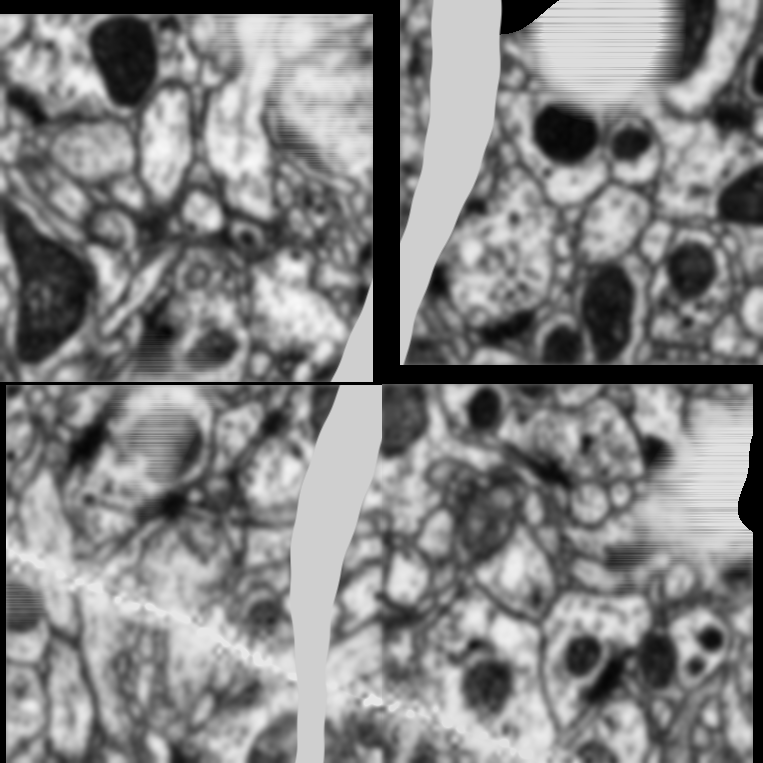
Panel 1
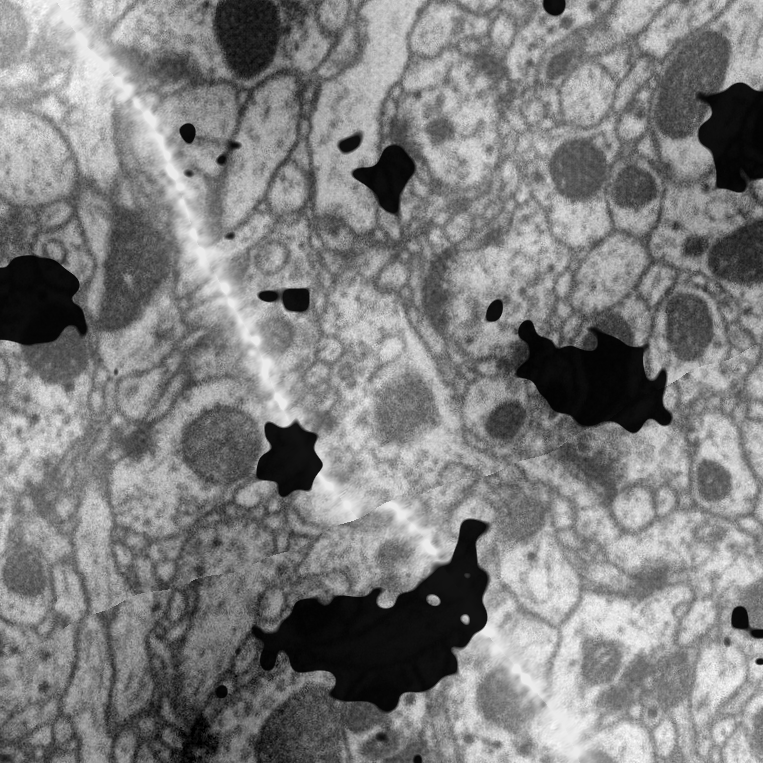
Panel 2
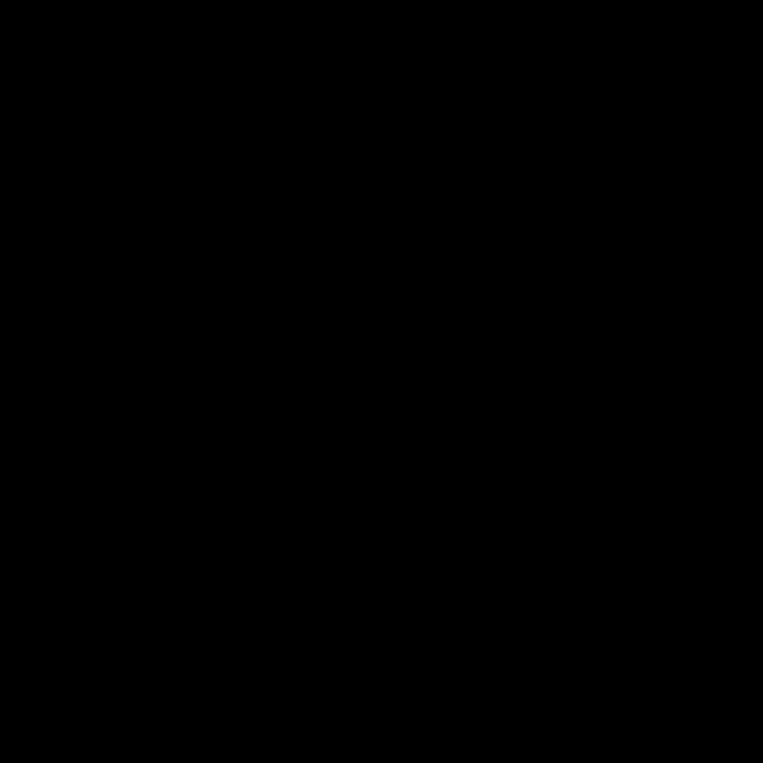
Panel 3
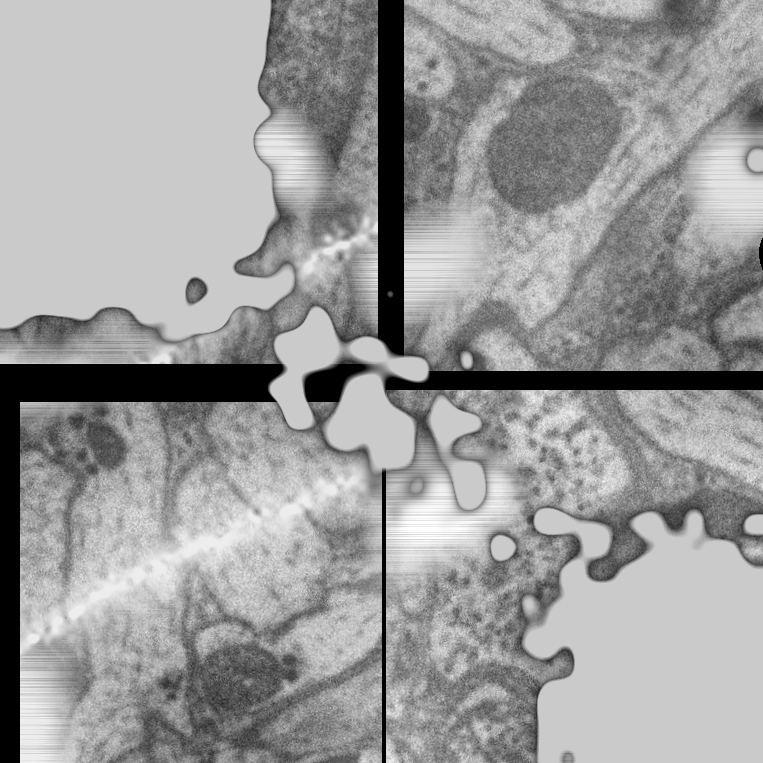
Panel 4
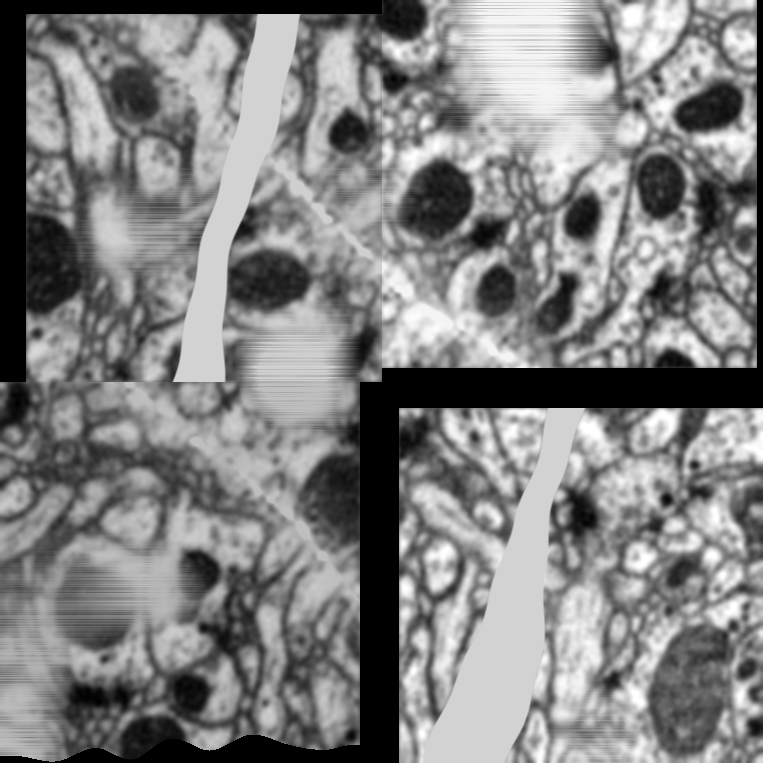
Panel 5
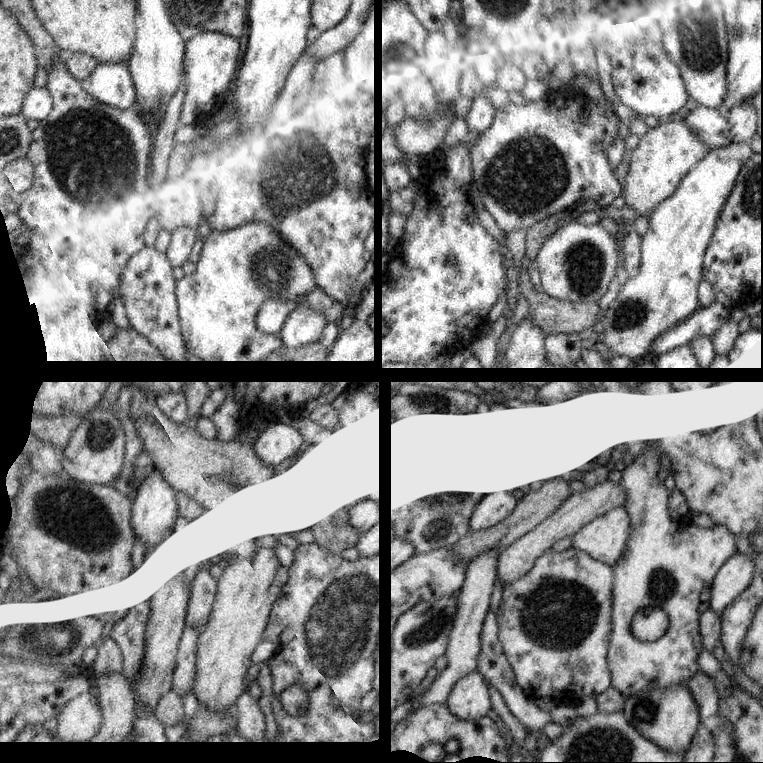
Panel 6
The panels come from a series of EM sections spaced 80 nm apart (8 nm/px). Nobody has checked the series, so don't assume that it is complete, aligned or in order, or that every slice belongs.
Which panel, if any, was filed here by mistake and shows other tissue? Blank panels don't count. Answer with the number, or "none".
4

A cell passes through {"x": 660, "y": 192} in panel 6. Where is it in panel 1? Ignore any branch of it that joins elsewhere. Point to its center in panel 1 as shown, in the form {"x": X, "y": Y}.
{"x": 617, "y": 215}

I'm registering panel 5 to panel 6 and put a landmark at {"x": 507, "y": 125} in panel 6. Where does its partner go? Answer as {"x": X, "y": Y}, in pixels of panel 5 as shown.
{"x": 407, "y": 164}

